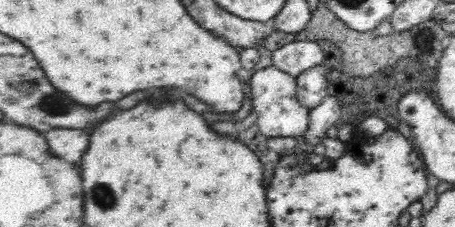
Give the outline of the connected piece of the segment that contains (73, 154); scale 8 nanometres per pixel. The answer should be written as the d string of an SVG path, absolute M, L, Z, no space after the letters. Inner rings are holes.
M57 127L47 133L47 139L59 157L67 157L67 161L79 161L87 149L89 131Z

